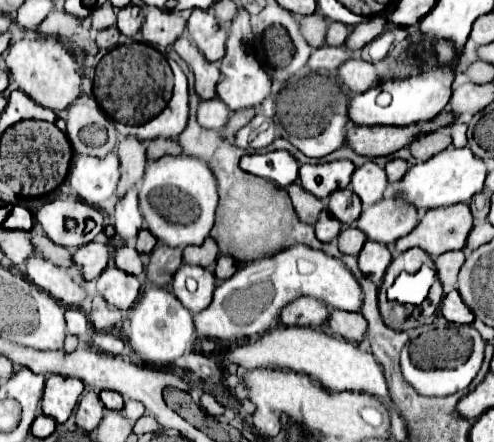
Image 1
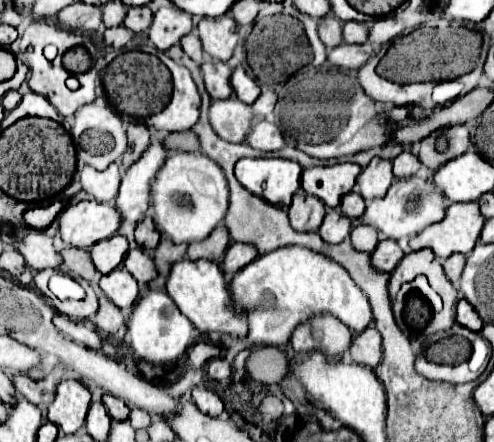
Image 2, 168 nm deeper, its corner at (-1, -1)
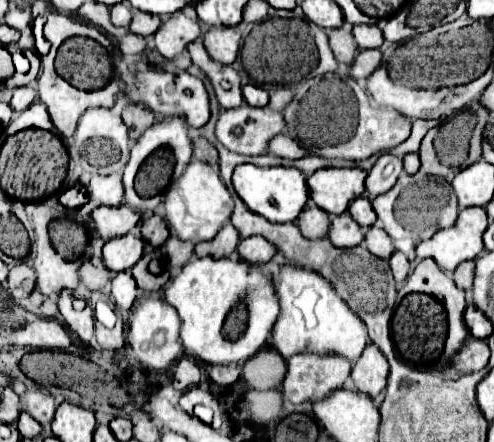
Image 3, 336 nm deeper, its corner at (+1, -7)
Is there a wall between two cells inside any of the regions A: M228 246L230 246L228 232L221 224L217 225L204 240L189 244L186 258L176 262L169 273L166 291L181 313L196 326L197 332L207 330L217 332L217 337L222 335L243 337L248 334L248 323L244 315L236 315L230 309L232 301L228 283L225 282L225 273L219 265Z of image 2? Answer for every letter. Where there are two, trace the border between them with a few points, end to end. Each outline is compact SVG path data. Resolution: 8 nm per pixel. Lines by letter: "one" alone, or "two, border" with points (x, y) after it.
A: two, border (186, 257), (191, 260), (204, 258), (218, 264)

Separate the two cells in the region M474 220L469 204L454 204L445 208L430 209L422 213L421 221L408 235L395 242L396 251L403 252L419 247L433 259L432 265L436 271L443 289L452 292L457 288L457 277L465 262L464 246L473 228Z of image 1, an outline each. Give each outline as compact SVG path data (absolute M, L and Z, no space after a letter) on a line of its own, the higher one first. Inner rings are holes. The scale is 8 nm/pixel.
M454 204L445 208L430 209L428 212L422 213L421 221L416 225L416 228L408 235L398 239L395 242L396 251L403 252L419 247L430 255L430 258L435 258L447 253L448 251L464 250L469 234L473 228L474 220L469 204Z
M454 250L442 253L433 260L432 265L437 273L436 276L446 291L452 292L454 287L457 288L457 277L464 265L465 256L463 250Z

